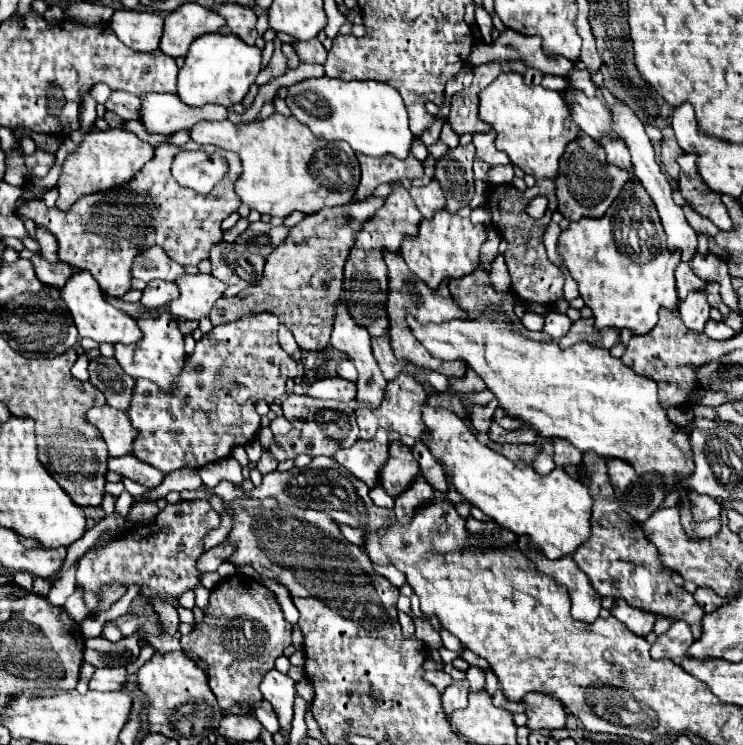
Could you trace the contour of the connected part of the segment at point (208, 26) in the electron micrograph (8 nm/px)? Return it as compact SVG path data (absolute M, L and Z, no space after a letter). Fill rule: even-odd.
M185 3L179 11L173 11L165 17L165 29L161 39L163 53L171 57L185 57L189 45L205 33L219 33L225 19L201 5Z

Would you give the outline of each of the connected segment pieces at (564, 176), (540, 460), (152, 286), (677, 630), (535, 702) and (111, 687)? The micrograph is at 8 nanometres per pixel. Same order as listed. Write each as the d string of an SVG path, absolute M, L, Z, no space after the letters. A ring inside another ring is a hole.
M581 135L575 143L569 143L561 165L559 175L555 179L559 213L569 221L579 221L583 217L599 219L605 215L609 205L619 197L623 185L631 179L631 175L615 165L607 165L606 154L597 141L587 135Z
M543 439L541 445L539 445L539 453L537 453L535 459L533 459L533 469L535 469L537 473L547 475L547 473L553 471L555 463L553 463L553 459L551 459L551 451L553 451L553 443L547 441L547 439Z
M155 281L155 283L149 283L145 287L141 303L145 307L151 307L151 309L157 307L159 309L159 307L169 305L177 297L179 297L179 289L177 289L175 283L159 283L159 281Z
M673 621L669 631L657 637L657 641L651 645L651 659L677 659L685 657L687 649L693 643L691 629L683 621Z
M525 695L523 703L527 705L527 727L533 729L563 729L565 727L565 709L555 699L547 699L547 695Z
M123 667L115 669L97 669L89 681L89 689L95 691L121 691L125 687L127 675Z

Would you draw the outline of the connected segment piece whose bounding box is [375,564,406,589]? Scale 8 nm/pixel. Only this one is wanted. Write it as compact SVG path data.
M387 565L386 568L375 566L376 573L386 577L390 583L400 589L406 583L406 577L394 565Z

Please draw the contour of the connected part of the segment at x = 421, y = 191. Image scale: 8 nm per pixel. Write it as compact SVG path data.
M435 179L425 187L411 187L409 193L411 193L415 205L419 207L423 219L431 219L435 215L435 211L443 209L445 195L443 195L443 191Z

